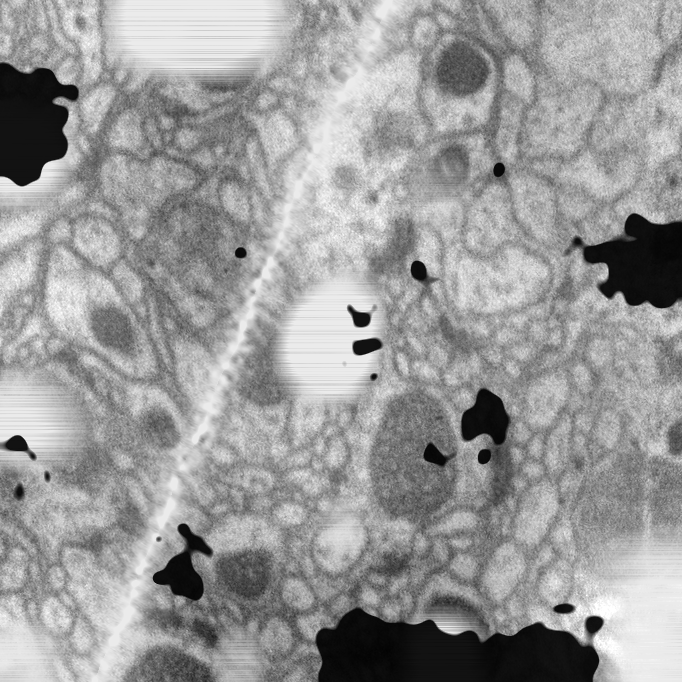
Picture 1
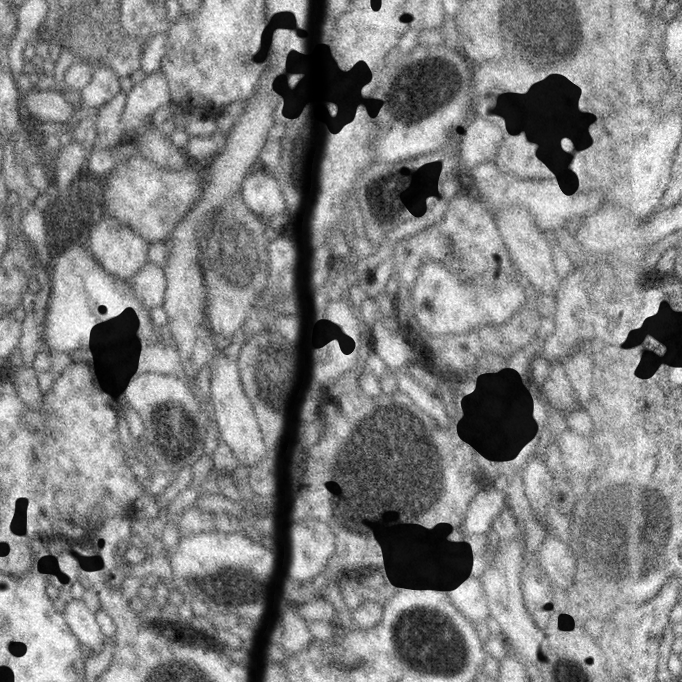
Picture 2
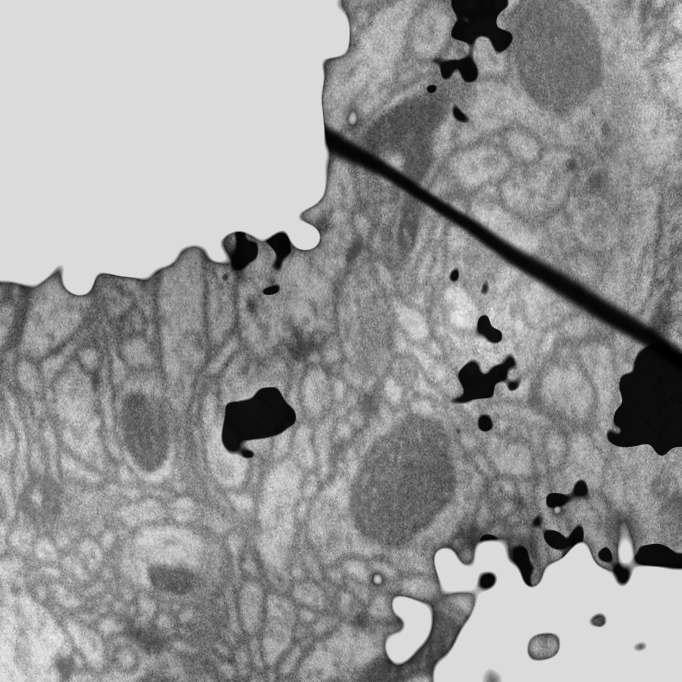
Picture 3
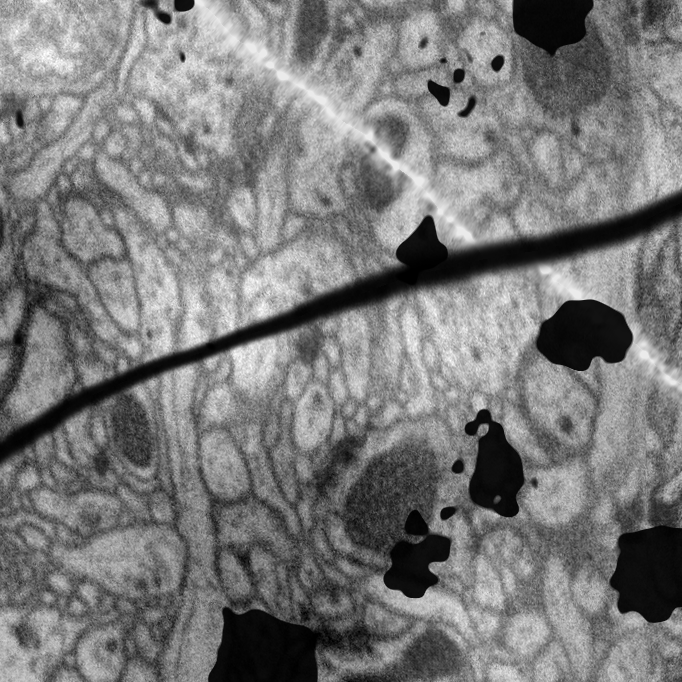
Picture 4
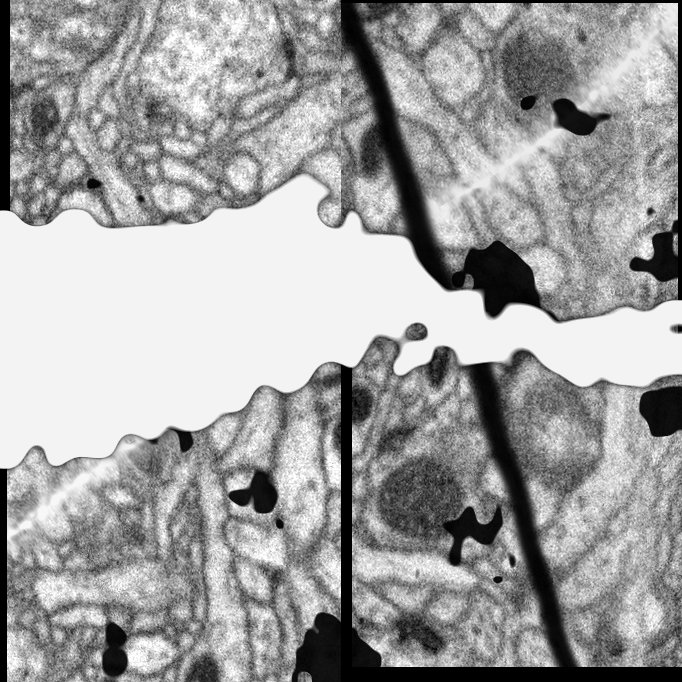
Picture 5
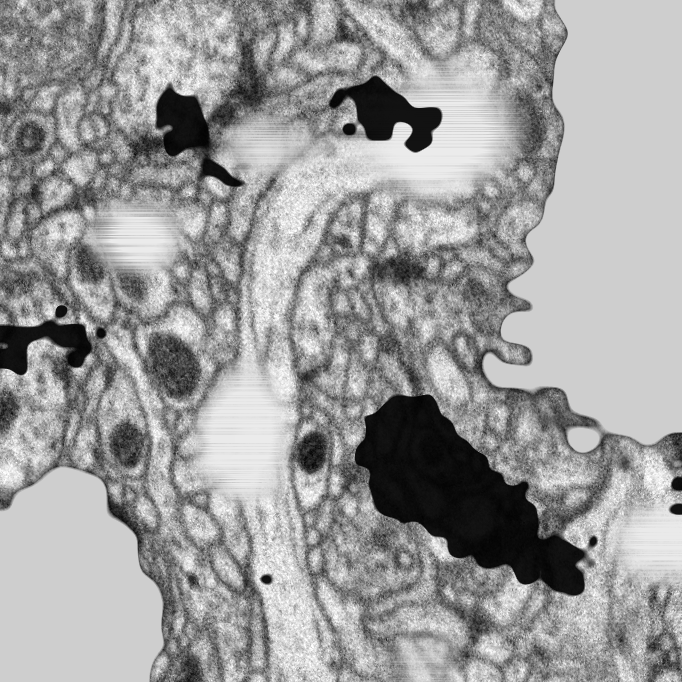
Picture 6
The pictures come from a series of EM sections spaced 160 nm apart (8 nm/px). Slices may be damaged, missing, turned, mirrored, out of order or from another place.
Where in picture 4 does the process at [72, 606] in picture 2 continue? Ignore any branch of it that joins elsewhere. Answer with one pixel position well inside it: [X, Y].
[99, 657]

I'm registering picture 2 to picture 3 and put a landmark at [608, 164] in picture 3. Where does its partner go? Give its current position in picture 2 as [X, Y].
[605, 144]

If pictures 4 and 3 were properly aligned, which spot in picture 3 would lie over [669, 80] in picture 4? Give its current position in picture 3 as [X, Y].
[663, 88]

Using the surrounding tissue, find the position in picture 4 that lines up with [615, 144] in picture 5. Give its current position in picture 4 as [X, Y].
[627, 159]

